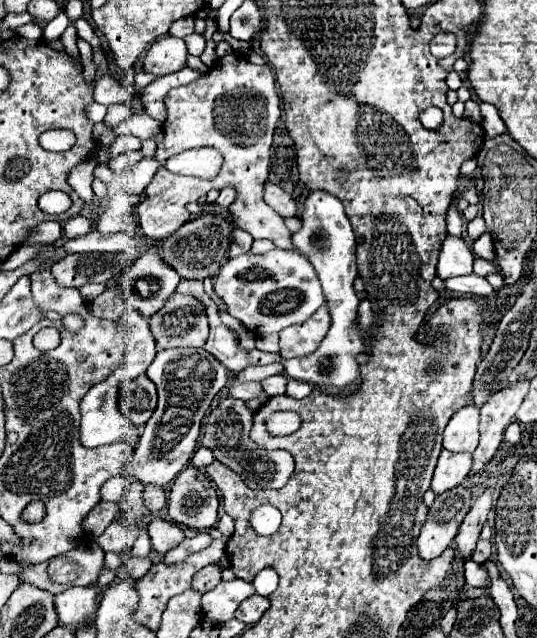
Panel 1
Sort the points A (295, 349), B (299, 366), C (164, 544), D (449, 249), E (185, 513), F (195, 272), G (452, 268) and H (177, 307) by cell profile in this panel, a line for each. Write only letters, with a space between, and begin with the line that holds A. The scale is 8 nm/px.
A
B
C
D G
E
F
H

